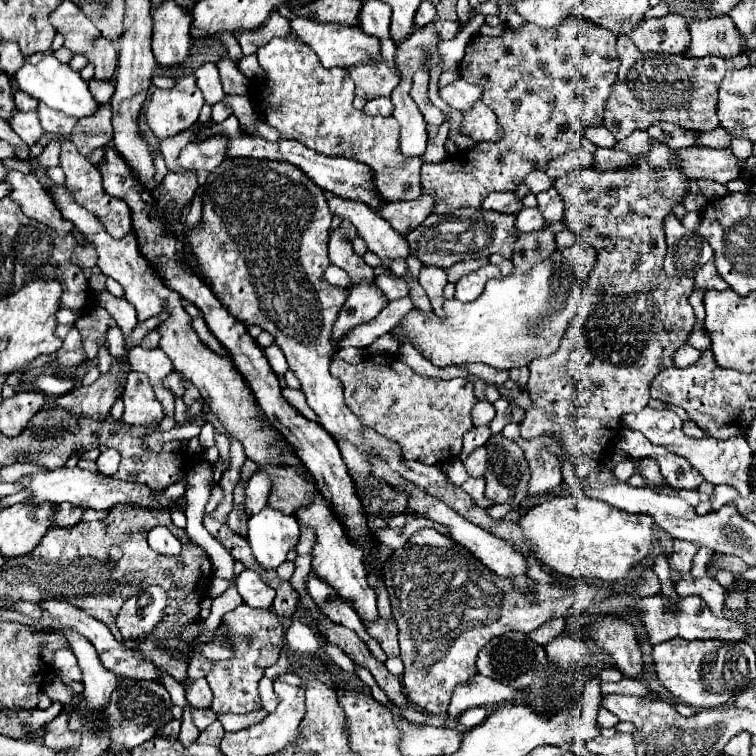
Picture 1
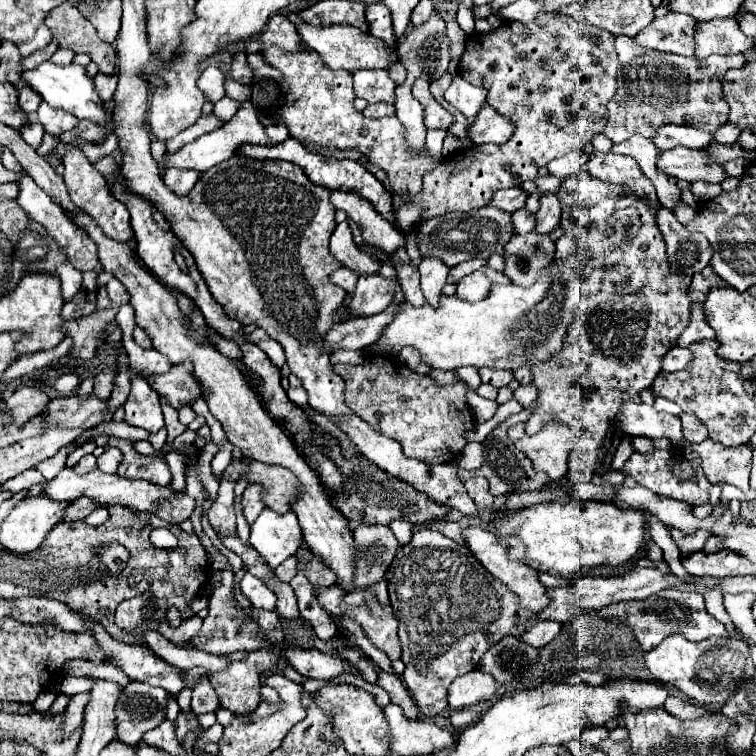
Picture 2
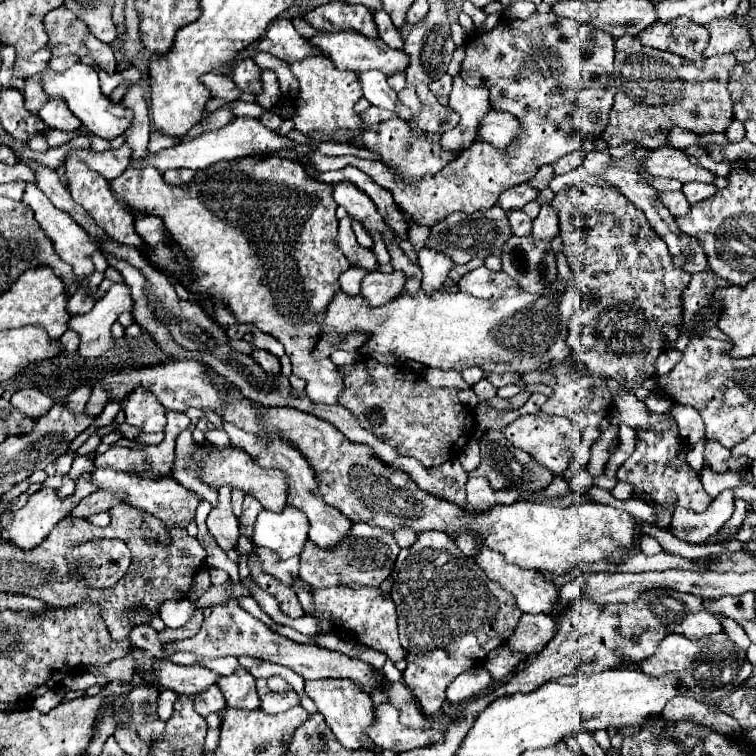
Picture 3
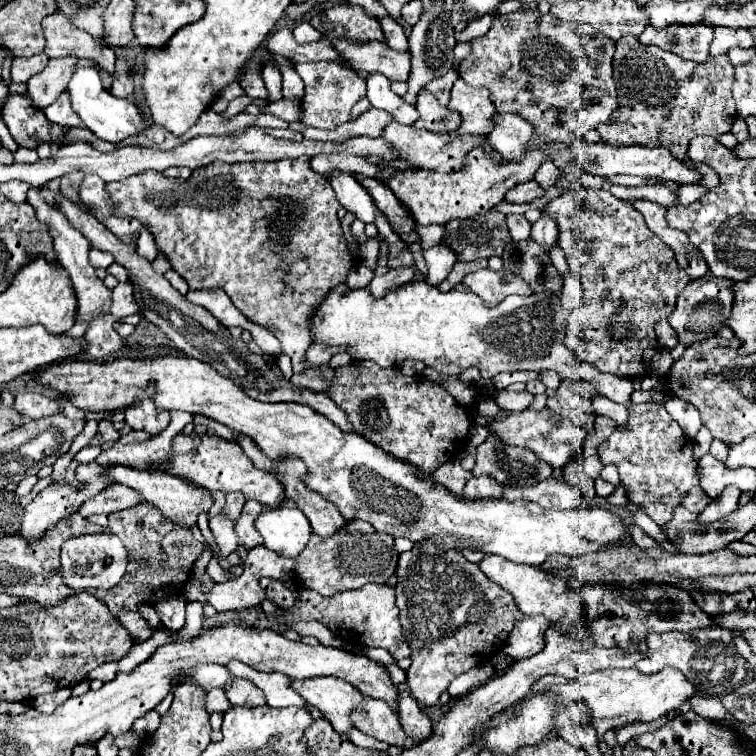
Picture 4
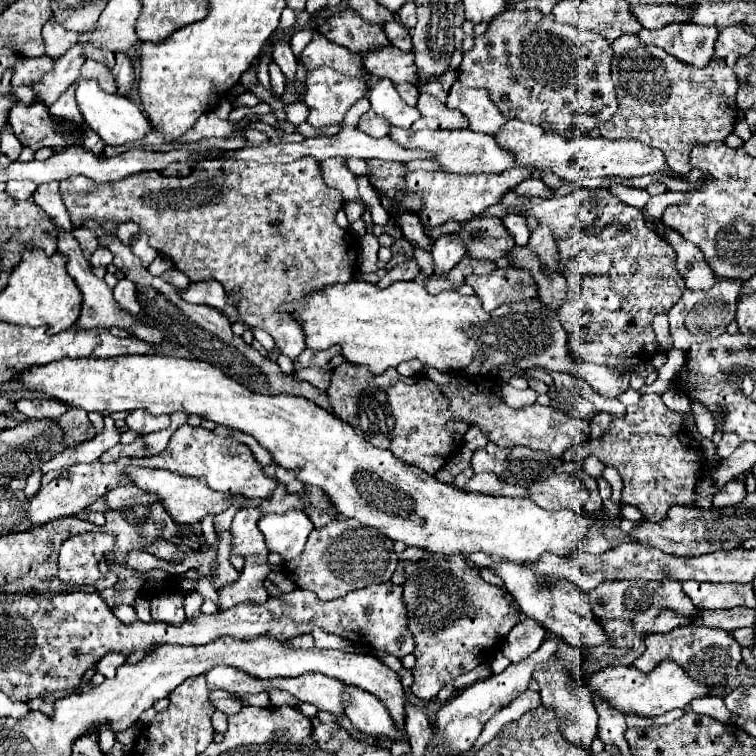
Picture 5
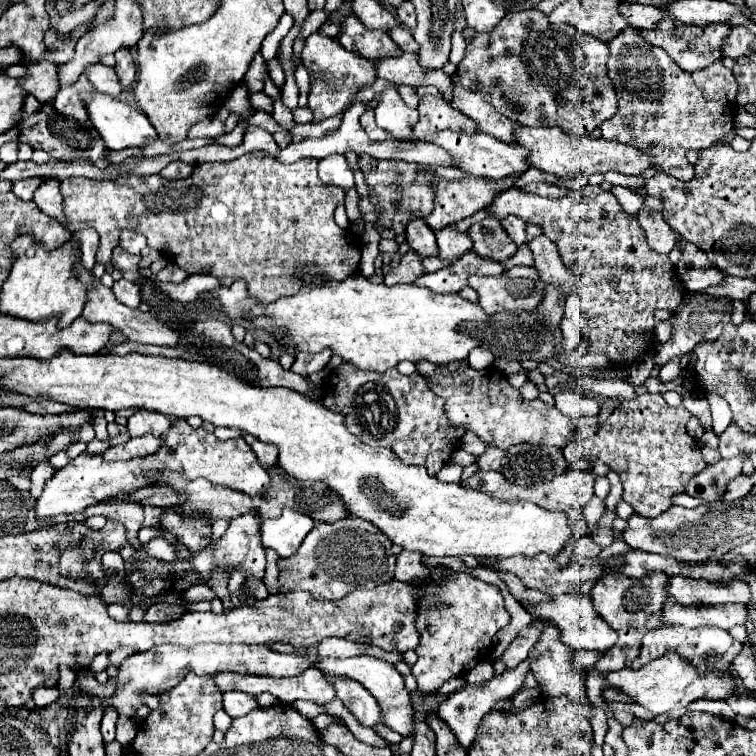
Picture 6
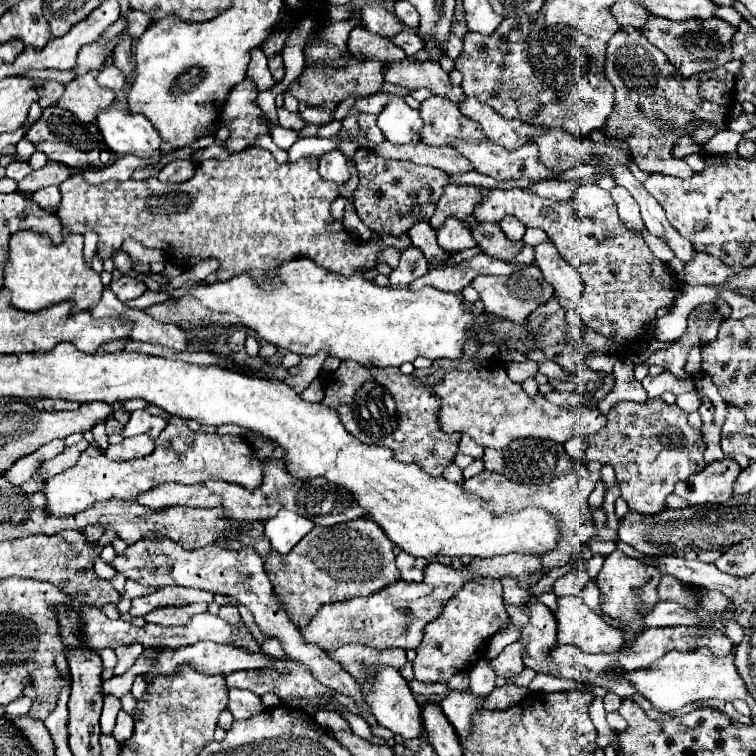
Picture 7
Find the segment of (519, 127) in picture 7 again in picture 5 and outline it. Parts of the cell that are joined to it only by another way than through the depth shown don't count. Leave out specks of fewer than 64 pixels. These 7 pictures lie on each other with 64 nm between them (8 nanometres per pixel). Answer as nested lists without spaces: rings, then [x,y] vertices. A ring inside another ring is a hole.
[[[460,80],[454,82],[448,94],[448,108],[460,110],[468,118],[468,128],[472,132],[496,134],[504,126],[504,116],[488,98],[488,90],[484,88],[466,88]]]

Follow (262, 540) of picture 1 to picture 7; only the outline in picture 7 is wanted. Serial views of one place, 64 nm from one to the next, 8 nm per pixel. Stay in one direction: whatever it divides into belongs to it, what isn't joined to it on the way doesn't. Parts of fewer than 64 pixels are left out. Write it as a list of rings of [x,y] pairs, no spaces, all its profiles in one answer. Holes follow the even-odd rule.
[[[280,510],[278,516],[264,522],[264,536],[272,544],[272,550],[288,554],[312,528],[312,520],[290,510]]]

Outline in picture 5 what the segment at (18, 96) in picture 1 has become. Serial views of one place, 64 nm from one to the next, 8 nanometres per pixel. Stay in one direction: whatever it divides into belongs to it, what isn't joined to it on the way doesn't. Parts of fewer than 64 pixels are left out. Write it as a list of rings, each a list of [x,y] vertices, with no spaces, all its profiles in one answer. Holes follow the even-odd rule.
[[[80,46],[70,48],[64,56],[54,60],[54,68],[42,76],[36,84],[32,84],[32,90],[36,94],[36,100],[44,106],[54,104],[60,94],[80,76],[80,66],[84,64],[84,54],[80,52]]]

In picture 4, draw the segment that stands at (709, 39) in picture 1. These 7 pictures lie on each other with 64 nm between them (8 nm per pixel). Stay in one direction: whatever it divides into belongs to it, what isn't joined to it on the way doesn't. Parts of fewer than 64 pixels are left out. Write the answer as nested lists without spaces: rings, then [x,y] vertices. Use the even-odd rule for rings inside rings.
[[[714,26],[714,40],[710,44],[710,56],[726,54],[732,46],[750,48],[754,46],[754,38],[746,28],[728,28],[728,26]]]

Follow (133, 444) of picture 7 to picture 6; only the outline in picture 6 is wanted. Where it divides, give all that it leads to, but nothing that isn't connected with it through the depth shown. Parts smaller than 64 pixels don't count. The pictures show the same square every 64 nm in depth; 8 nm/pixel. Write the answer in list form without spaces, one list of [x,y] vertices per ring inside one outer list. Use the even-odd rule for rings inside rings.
[[[144,434],[140,438],[130,438],[126,444],[110,446],[102,456],[108,462],[112,462],[112,460],[130,460],[130,458],[136,458],[136,456],[150,456],[150,454],[158,452],[162,444],[164,444],[162,436]]]

